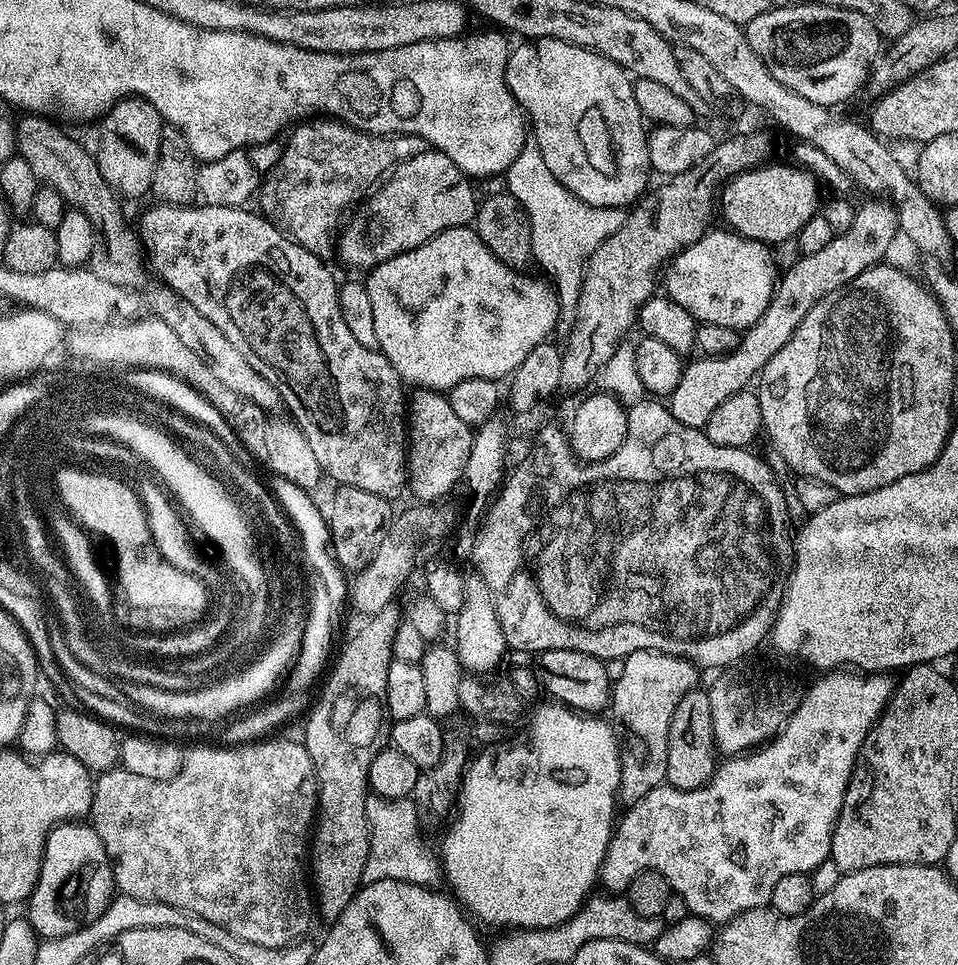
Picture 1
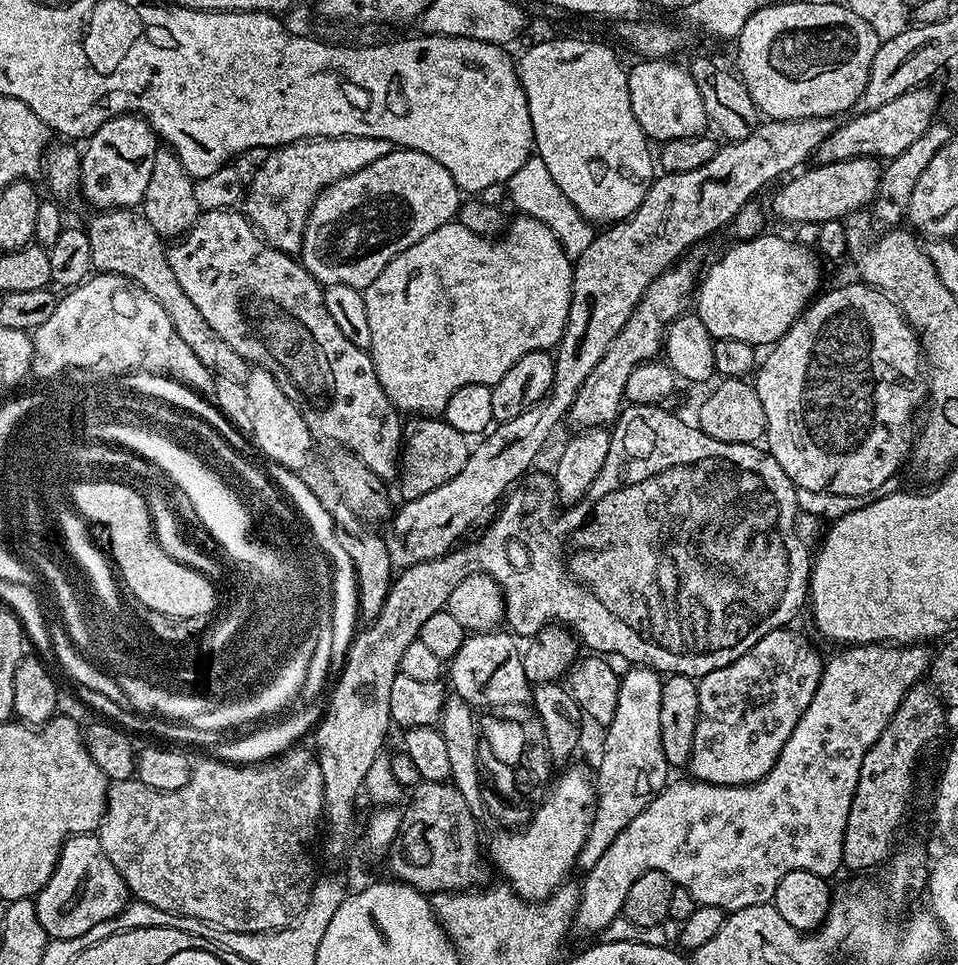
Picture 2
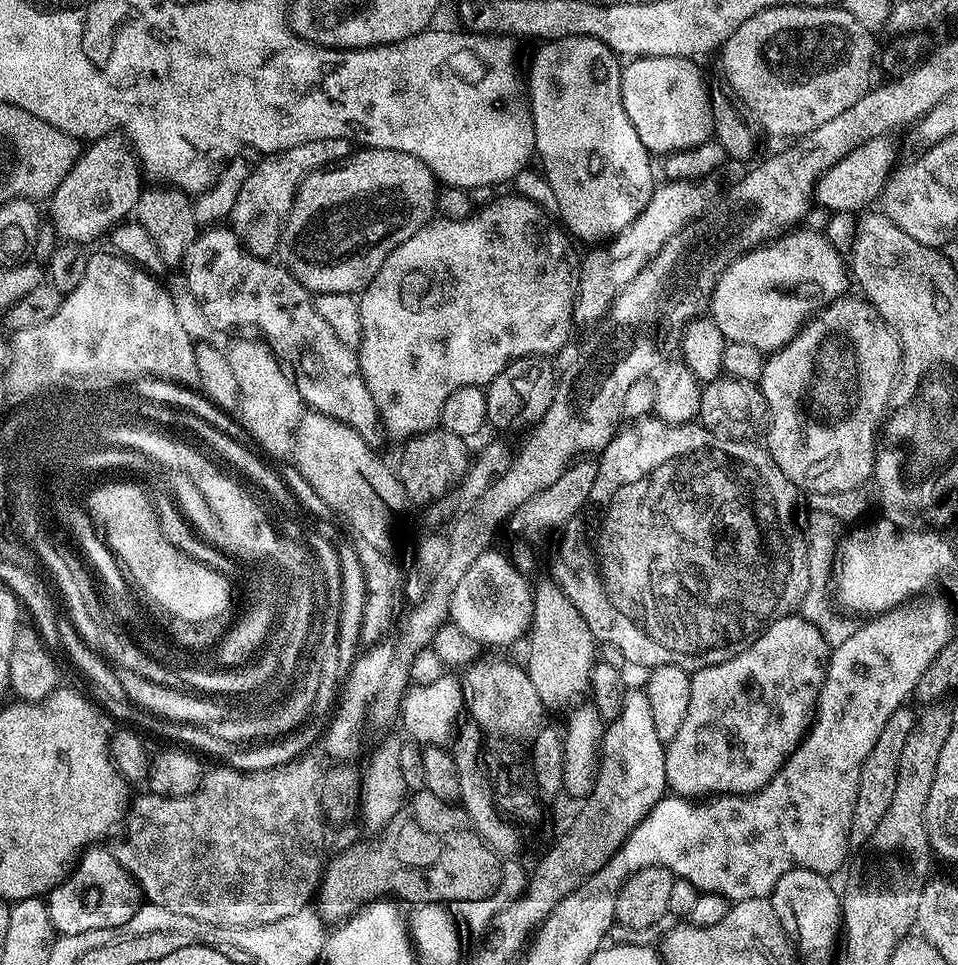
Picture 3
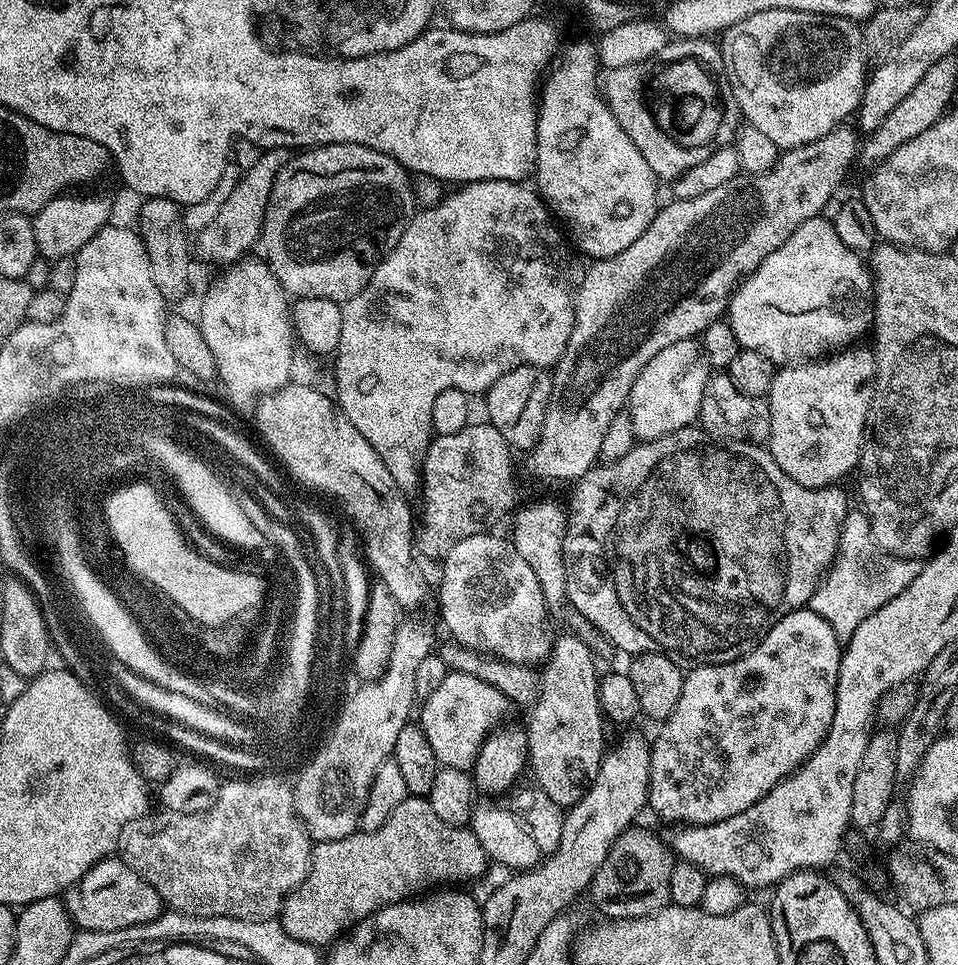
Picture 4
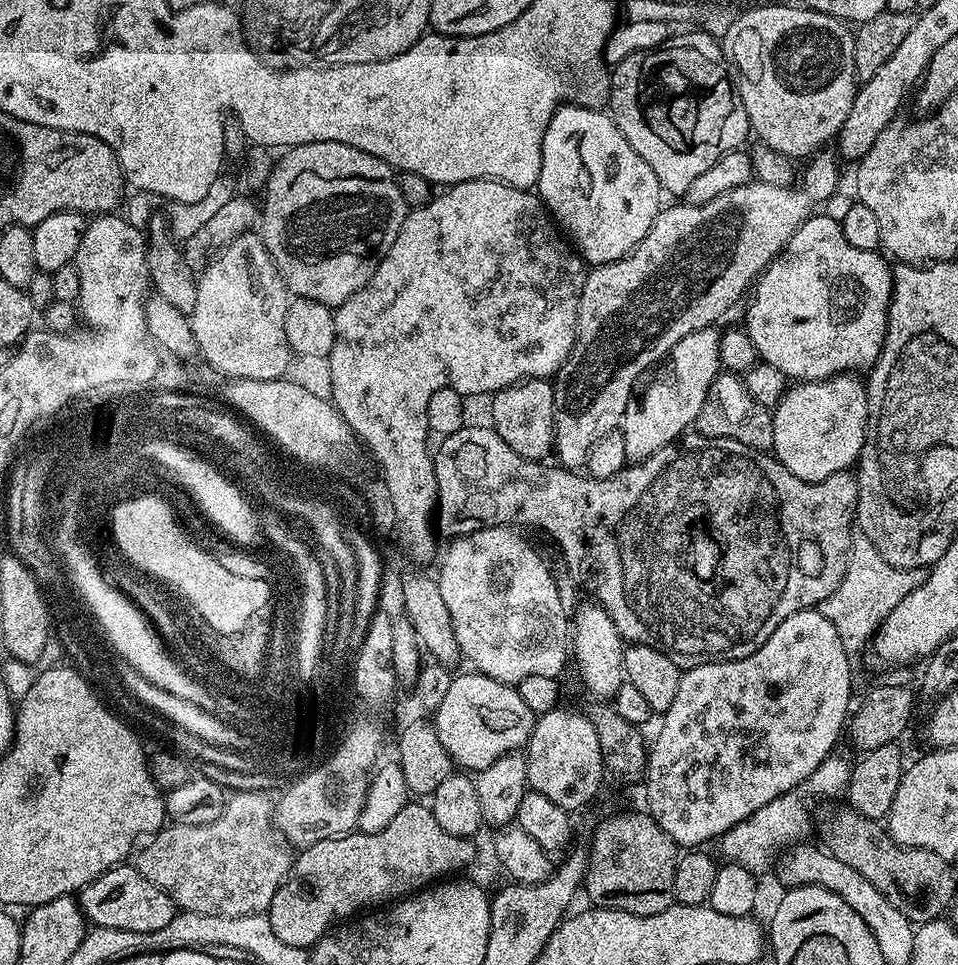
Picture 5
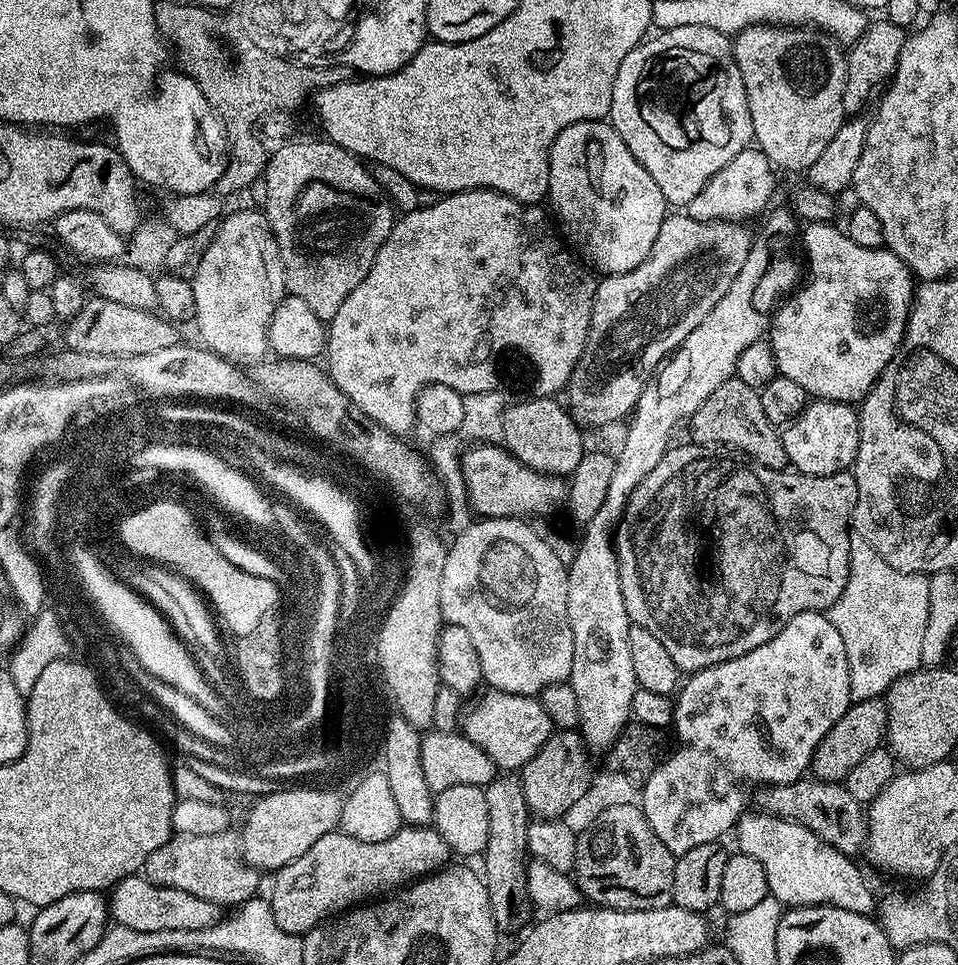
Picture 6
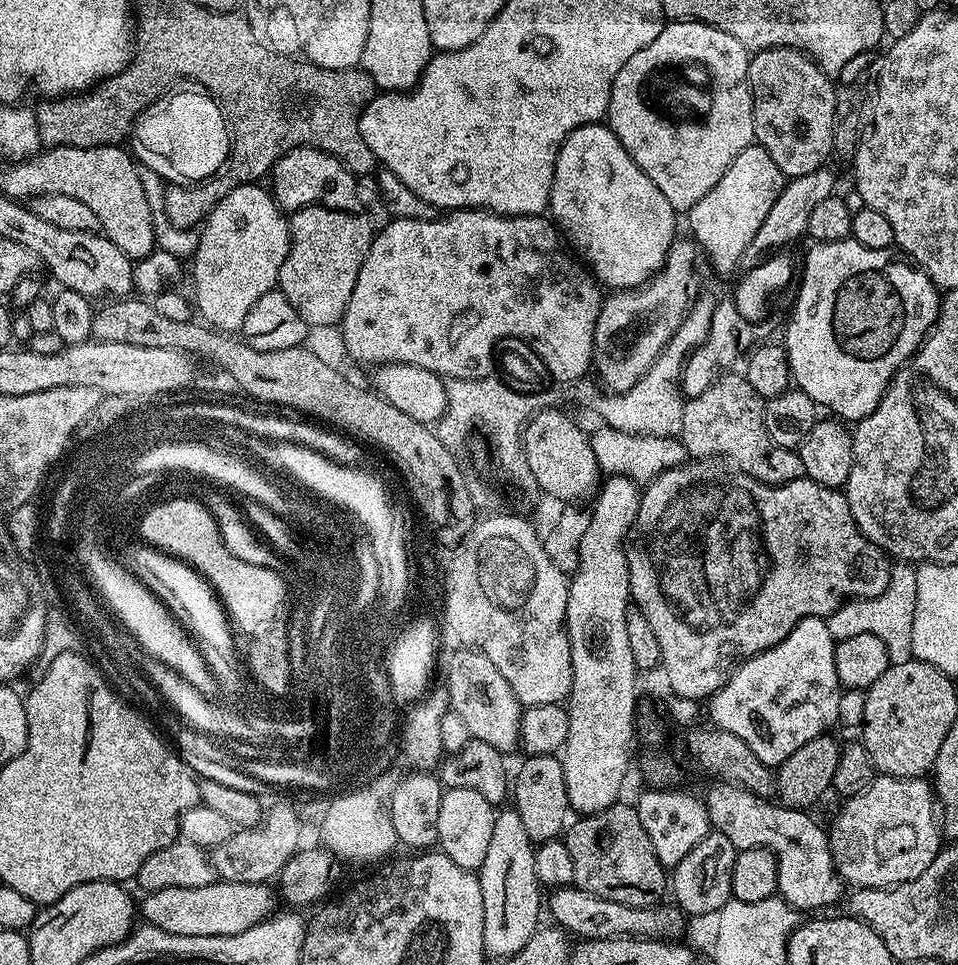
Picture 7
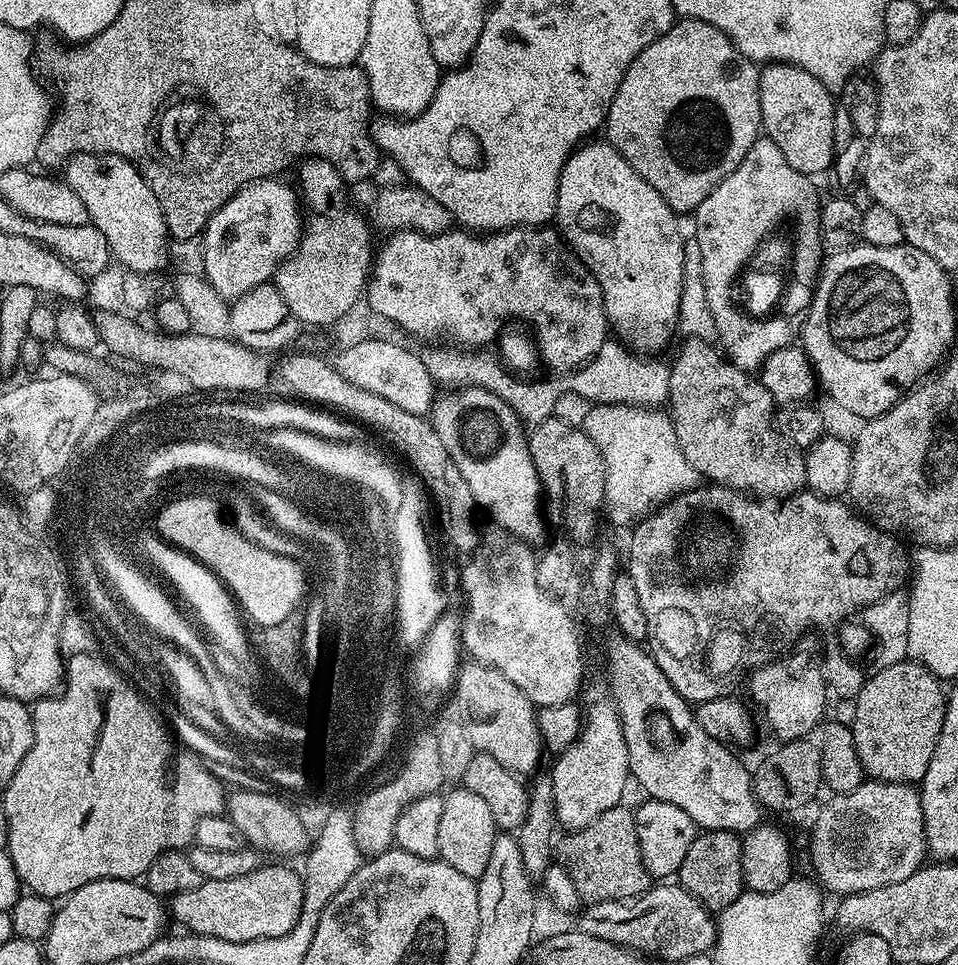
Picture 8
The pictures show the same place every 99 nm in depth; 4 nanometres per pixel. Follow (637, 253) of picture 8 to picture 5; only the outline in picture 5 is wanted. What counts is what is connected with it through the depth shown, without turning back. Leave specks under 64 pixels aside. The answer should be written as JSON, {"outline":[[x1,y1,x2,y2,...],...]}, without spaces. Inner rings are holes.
{"outline":[[578,104,561,105,546,126,540,161,542,170,538,174,535,191,544,201,553,221,567,233,575,251,589,265,609,264,630,255,638,242,646,238,650,226,654,226,654,218,662,207,662,189,658,178,654,178,654,170,638,158,634,146,626,142,622,130,618,130,607,111,582,108]]}

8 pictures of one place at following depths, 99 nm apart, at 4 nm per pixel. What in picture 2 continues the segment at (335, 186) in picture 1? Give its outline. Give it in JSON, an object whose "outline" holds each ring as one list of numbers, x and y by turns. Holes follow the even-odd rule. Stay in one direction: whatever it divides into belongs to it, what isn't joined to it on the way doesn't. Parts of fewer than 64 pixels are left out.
{"outline":[[317,136,311,140,295,140,292,144,283,144,281,148,273,148,270,158,266,158,253,171,252,181,248,184,248,190,242,201,242,211,267,244,289,254,299,253,308,215,314,202,320,197,320,193,334,182,370,166,370,162,382,158,387,152,393,151,393,148,390,142,382,138,366,138,365,136]]}

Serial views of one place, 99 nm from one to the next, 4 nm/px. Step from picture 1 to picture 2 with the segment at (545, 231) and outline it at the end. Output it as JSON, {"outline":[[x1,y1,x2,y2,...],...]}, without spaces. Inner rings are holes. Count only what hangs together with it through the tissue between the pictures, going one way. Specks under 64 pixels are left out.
{"outline":[[533,154,526,162,522,162,521,169,508,180,506,191,509,192,519,213,530,218,538,218,538,222,546,222,546,226,554,230,554,238,558,238,558,242,564,247,568,256,573,258,580,256,582,250,586,250,586,246,590,246,592,239,598,235,592,221,578,214,570,198,566,198,562,190,558,190,558,182,550,178,550,170,546,170,546,162,542,162,542,158,538,155]]}

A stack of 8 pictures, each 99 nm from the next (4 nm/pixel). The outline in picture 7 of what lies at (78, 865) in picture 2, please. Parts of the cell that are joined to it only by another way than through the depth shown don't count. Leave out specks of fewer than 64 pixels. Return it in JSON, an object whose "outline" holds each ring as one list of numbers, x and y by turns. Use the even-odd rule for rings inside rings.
{"outline":[[220,880,219,882,213,882,202,886,201,888,171,888,170,890,158,890,157,892,147,893,142,900,142,916,145,921,154,926,158,926,162,930,166,930,170,934,190,934,191,936,197,936,198,934,242,934,242,930,250,930,250,926,258,926,263,920,268,919,277,911,276,900,278,904,278,896,275,891,271,892,271,887,268,884,243,884,242,882,226,882]]}

